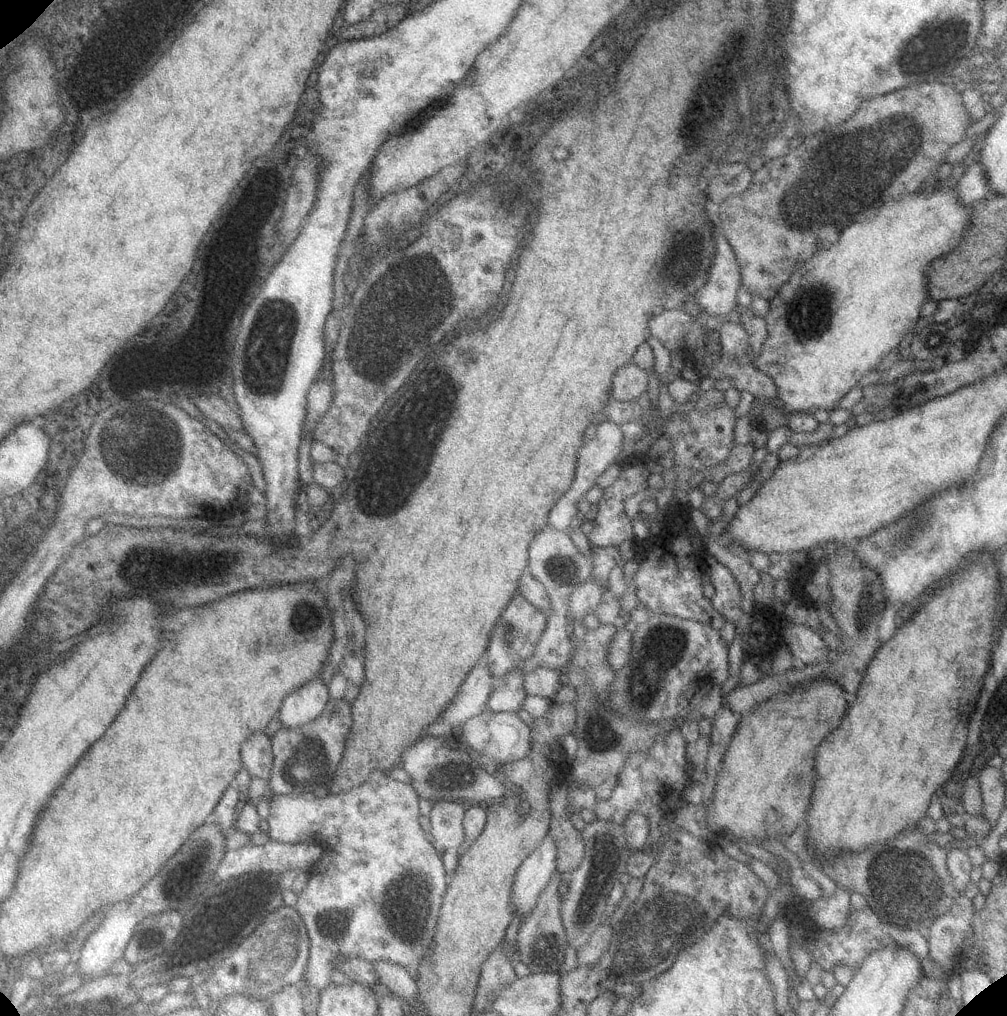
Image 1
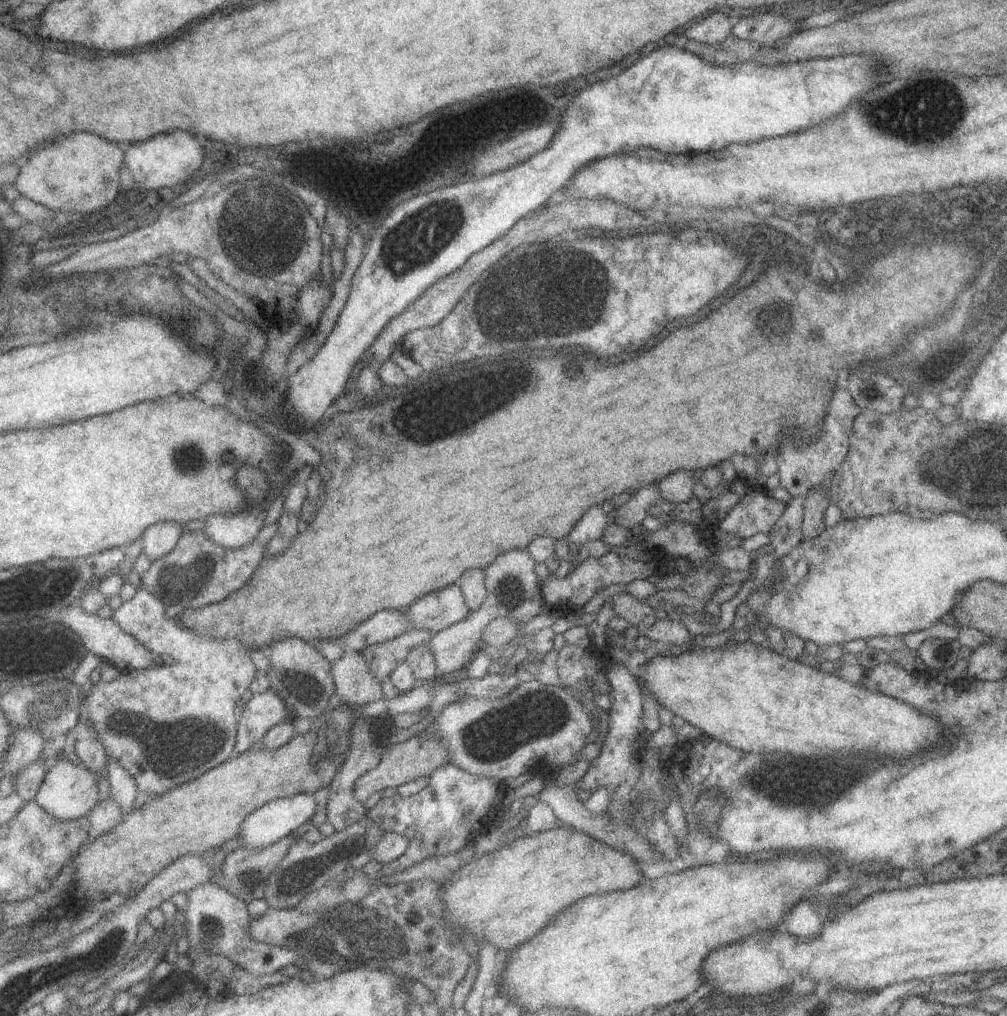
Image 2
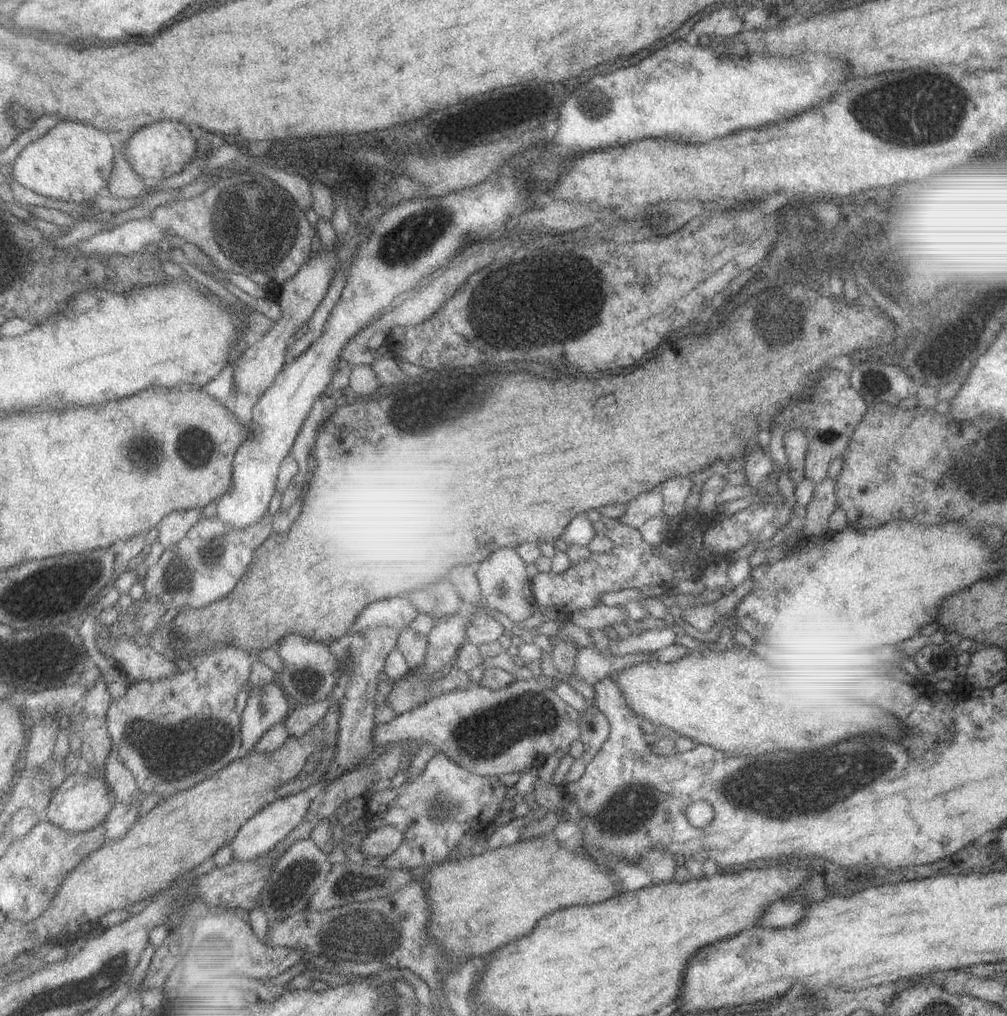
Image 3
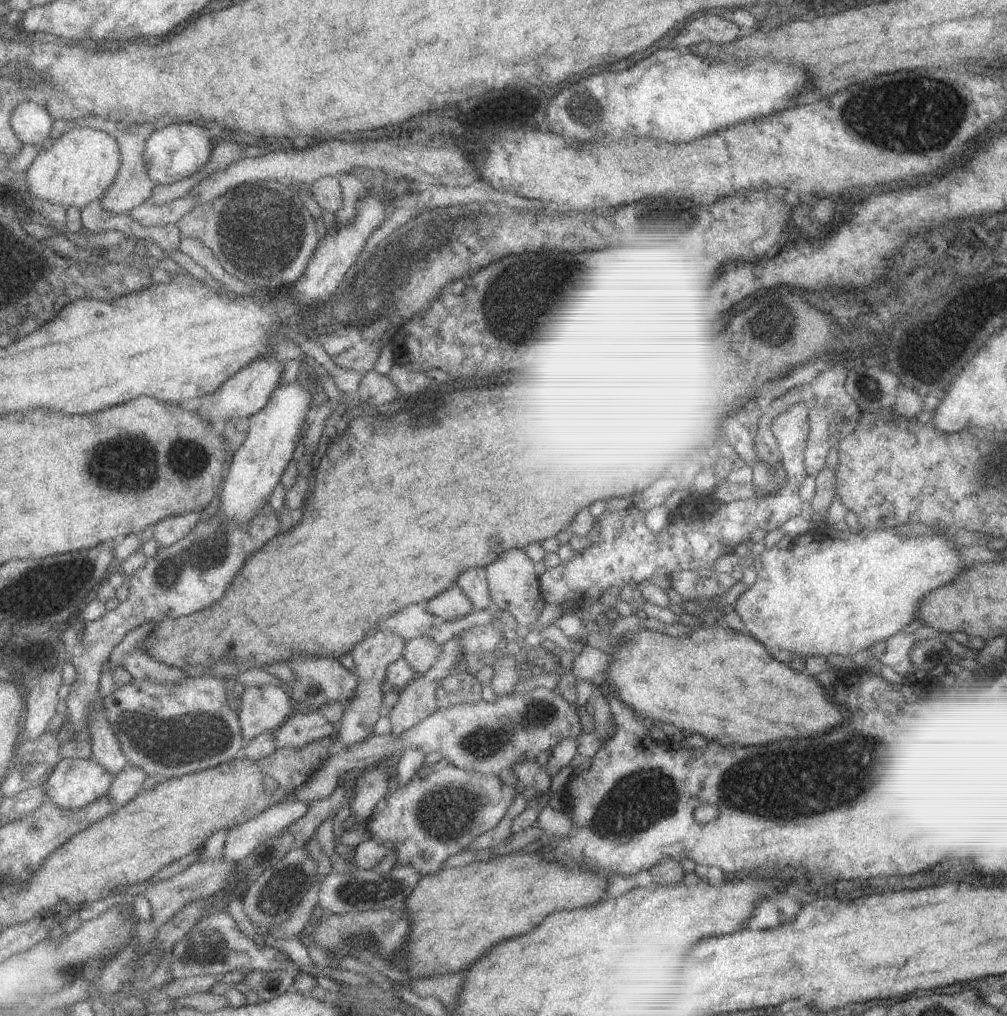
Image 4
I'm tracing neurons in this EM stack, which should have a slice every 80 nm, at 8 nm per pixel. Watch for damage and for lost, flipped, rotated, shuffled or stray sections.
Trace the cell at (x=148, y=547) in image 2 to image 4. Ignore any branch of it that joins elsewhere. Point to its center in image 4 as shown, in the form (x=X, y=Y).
(x=166, y=532)

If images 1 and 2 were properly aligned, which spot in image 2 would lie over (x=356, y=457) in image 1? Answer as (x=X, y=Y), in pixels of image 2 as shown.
(x=422, y=375)

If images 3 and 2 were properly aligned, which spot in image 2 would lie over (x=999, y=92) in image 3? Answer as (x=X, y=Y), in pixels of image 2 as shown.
(x=1000, y=96)

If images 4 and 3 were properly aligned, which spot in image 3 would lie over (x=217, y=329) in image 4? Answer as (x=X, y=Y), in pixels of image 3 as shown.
(x=218, y=318)

